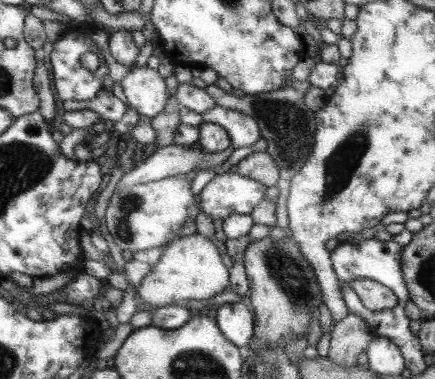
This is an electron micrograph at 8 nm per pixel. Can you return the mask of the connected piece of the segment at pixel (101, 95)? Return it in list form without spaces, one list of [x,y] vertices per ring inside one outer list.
[[[103,87],[91,100],[64,100],[62,107],[65,112],[81,111],[81,109],[95,111],[97,116],[101,118],[101,121],[105,121],[108,124],[122,119],[126,111],[125,103],[121,96],[111,91],[103,91]]]

